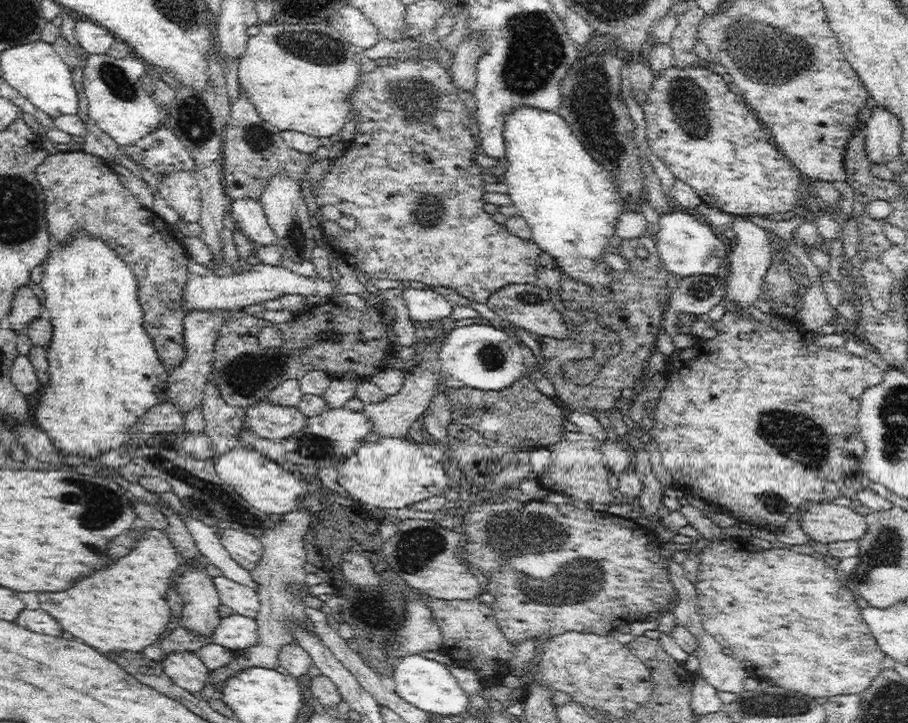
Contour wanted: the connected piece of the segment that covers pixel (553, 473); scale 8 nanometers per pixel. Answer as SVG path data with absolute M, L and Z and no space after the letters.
M565 432L564 437L546 448L550 451L551 462L548 470L537 476L539 484L549 492L566 494L590 504L596 502L615 503L612 488L608 483L609 469L604 465L601 442L590 434L581 432Z

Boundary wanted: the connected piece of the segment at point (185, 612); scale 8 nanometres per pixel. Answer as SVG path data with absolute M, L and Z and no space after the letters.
M200 565L196 568L188 566L188 570L182 572L182 576L178 576L176 587L178 587L178 591L182 593L182 599L184 599L181 616L177 622L194 634L198 634L197 637L201 638L206 644L210 643L210 634L218 628L221 618L218 615L218 606L220 606L221 600L216 587L213 585L213 577L205 573L204 567L200 567Z

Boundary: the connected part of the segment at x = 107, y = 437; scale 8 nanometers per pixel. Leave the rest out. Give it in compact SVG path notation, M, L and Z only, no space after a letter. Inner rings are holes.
M78 236L70 246L66 248L52 248L49 256L44 260L43 276L41 278L41 287L44 290L44 309L50 317L53 324L53 337L51 343L47 346L47 358L49 364L49 381L42 386L42 394L40 394L40 402L38 406L33 408L32 416L34 424L38 424L50 440L54 442L54 446L58 450L62 450L60 455L64 458L70 456L70 460L86 460L99 459L102 454L109 450L120 448L122 445L130 445L133 441L131 437L131 429L136 425L140 418L148 413L155 405L165 402L168 391L167 368L158 358L155 346L152 344L151 338L148 336L142 322L142 309L137 295L137 278L134 276L128 264L124 264L122 259L114 252L113 248L108 248L102 240L94 240L88 236Z

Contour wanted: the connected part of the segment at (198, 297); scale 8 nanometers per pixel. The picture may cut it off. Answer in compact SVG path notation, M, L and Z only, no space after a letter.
M188 255L188 278L186 280L186 288L184 288L184 309L186 312L192 309L209 310L214 311L216 308L218 310L227 309L242 309L250 304L261 304L266 302L266 300L278 299L284 294L301 294L302 296L324 296L324 298L331 298L336 290L336 285L338 282L333 280L324 280L317 275L315 278L310 278L296 274L290 269L282 267L282 265L268 265L258 263L252 266L249 270L242 271L241 273L232 273L224 276L216 275L212 269L207 265L198 264L194 262L194 258Z

